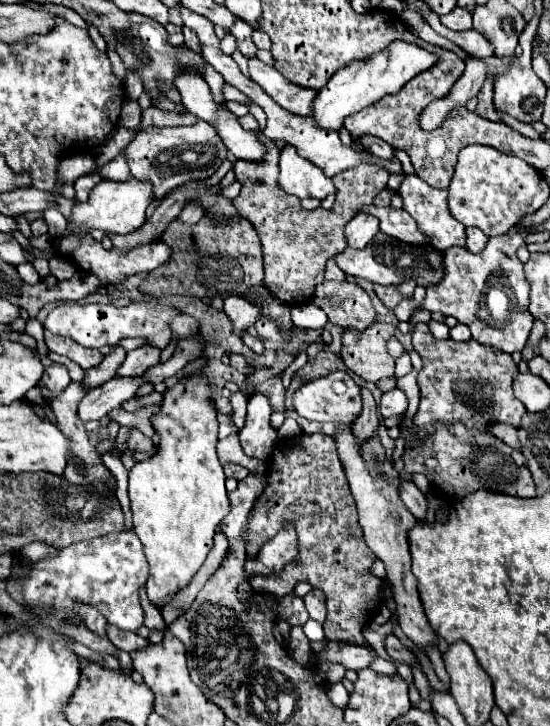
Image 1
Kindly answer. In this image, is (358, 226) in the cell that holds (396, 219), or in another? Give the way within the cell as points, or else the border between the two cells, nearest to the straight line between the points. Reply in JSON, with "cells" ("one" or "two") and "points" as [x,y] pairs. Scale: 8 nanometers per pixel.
{"cells":"two","points":[[356,212],[362,214],[371,214],[372,216],[378,218],[380,231]]}

